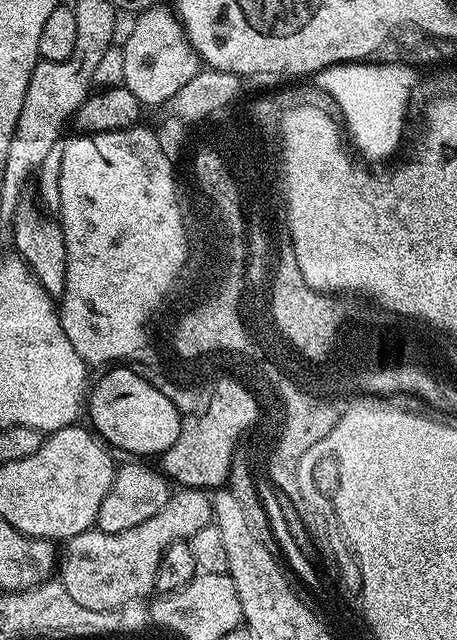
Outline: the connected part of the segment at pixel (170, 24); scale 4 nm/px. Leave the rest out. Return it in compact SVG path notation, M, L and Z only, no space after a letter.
M153 6L148 11L139 13L135 17L136 25L133 26L128 41L122 44L124 54L123 85L130 90L130 93L134 94L142 106L148 106L148 104L167 105L183 90L186 82L190 82L190 78L194 78L202 71L200 55L192 49L191 42L185 36L184 25L169 9L168 12L164 8Z

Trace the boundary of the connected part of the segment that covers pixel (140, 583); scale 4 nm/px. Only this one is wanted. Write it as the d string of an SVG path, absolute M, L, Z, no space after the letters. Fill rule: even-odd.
M180 488L169 495L166 506L162 506L154 518L146 518L146 522L131 530L118 534L89 530L63 541L58 556L58 580L67 593L87 609L123 609L127 600L153 591L156 570L166 549L172 544L191 541L202 526L210 523L213 519L209 493L198 488Z

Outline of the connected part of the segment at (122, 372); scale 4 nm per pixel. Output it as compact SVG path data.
M112 366L105 372L108 373L93 388L91 385L86 396L86 416L92 419L95 435L105 445L133 452L136 458L159 457L170 450L178 442L181 430L182 413L176 409L177 401L134 374L128 366Z

